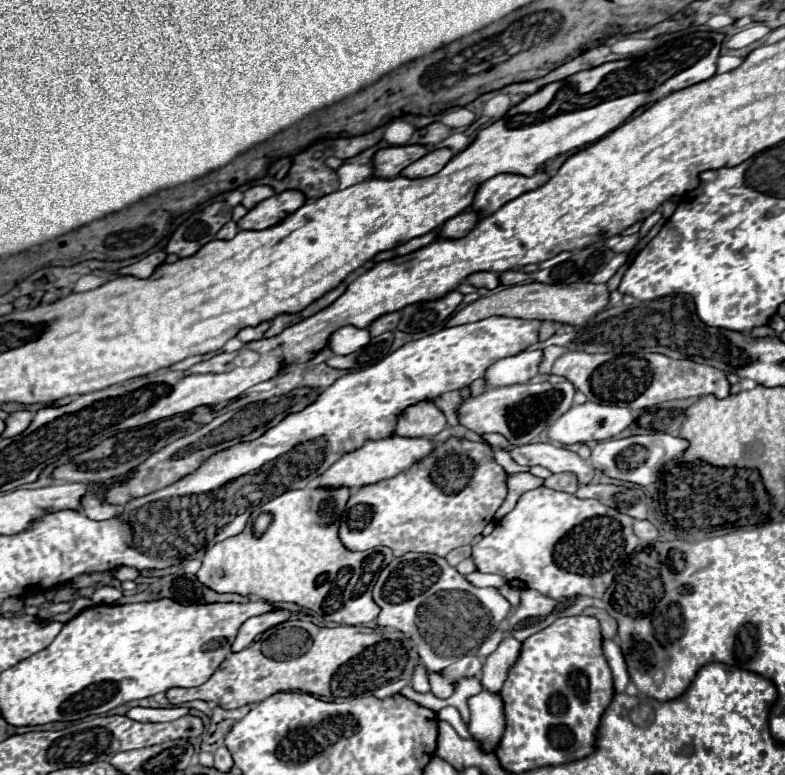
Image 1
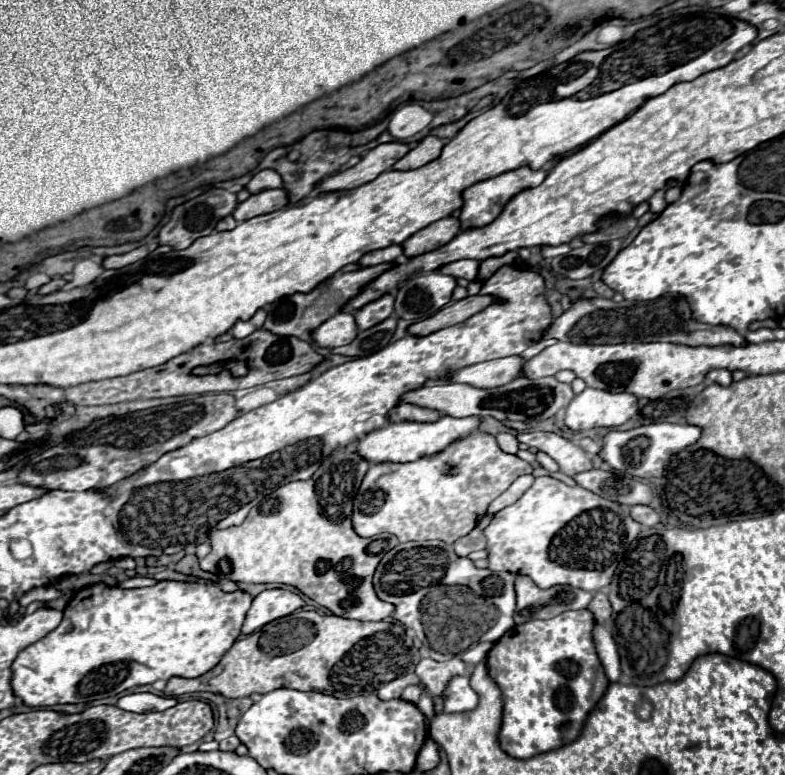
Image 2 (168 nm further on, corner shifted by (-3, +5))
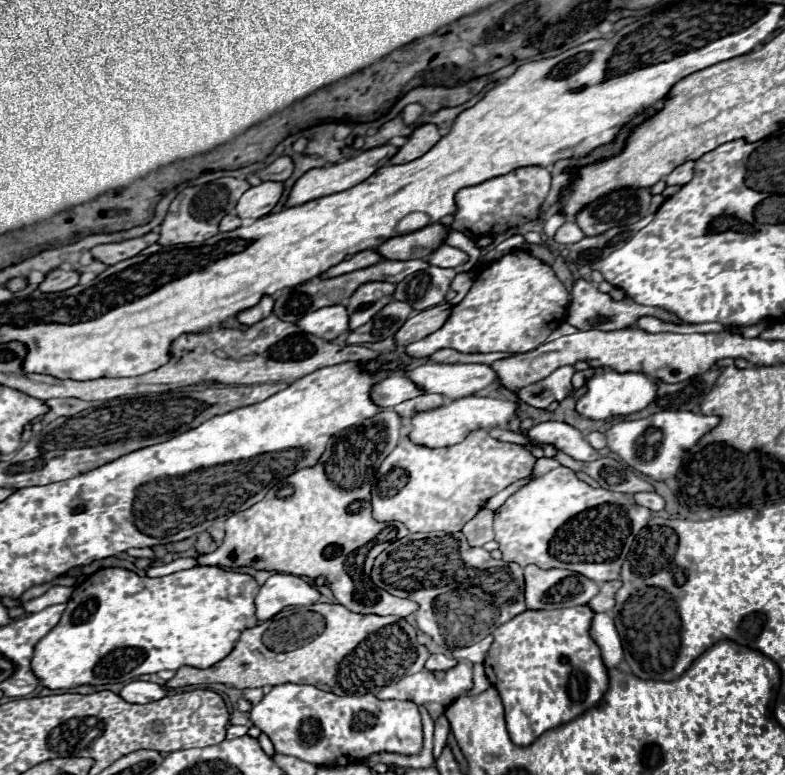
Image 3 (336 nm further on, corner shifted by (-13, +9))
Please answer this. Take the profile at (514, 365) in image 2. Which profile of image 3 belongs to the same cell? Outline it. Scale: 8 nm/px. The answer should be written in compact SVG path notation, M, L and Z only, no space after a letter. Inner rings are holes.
M426 363L412 371L402 371L404 377L414 381L424 393L440 393L448 399L474 395L486 385L496 381L490 365L444 365Z

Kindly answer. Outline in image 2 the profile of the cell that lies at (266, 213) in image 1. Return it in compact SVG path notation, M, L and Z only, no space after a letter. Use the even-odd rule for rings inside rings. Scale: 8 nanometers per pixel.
M268 189L268 191L262 191L262 193L250 195L244 203L240 203L234 211L234 219L236 221L248 221L252 217L278 211L278 209L286 207L288 203L290 201L288 201L286 189Z

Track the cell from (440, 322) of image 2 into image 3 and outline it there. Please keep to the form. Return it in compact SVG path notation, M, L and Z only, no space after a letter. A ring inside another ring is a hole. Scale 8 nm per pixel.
M442 303L442 305L436 305L436 307L426 309L422 313L416 313L394 335L396 345L398 347L406 347L406 345L410 345L410 343L434 333L436 329L440 329L444 325L448 315L450 315L450 305L448 303Z

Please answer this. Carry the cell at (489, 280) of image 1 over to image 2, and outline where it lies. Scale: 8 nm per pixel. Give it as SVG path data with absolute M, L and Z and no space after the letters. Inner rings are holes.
M464 259L464 261L454 261L454 263L448 263L440 269L440 273L444 275L450 275L450 277L464 277L468 281L476 281L478 279L478 267L480 267L480 261L472 261L472 259Z

